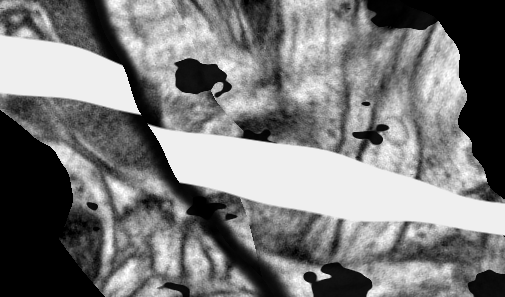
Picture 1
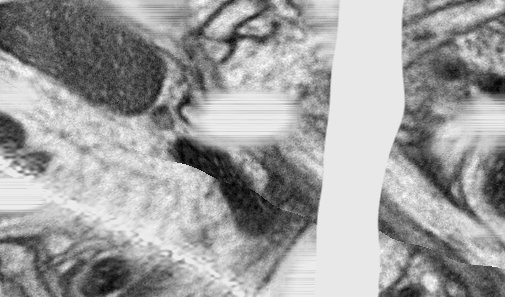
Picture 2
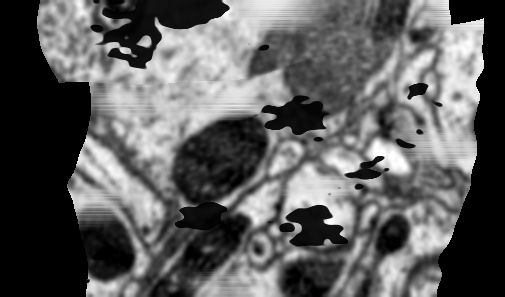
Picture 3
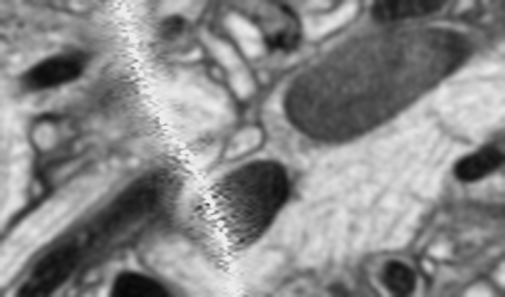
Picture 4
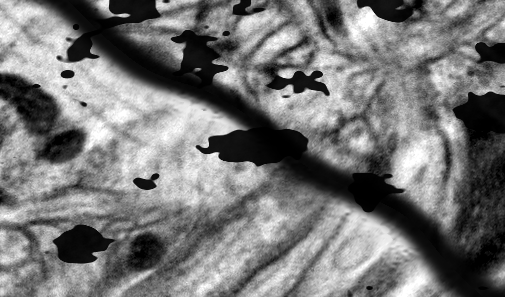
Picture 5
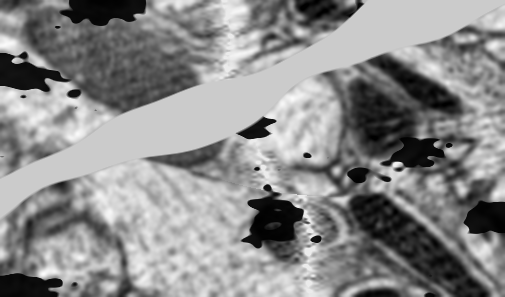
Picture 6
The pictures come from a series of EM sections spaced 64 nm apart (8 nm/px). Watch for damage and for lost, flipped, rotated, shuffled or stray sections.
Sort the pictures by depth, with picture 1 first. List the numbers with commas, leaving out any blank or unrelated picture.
1, 5, 2, 4, 3, 6

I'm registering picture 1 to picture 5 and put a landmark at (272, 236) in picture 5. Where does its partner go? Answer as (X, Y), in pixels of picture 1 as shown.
(327, 91)

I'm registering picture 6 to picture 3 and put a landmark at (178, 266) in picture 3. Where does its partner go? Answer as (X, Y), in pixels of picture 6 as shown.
(396, 245)

